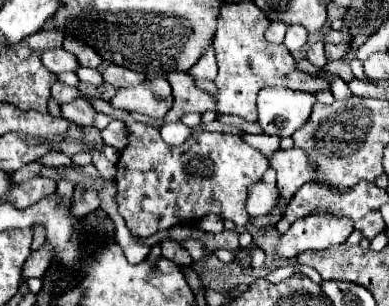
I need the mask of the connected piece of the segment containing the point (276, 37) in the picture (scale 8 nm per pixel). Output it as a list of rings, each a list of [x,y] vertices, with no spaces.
[[[271,23],[269,29],[265,31],[265,39],[267,39],[269,43],[281,43],[285,31],[287,31],[287,25],[285,25],[285,23]]]

